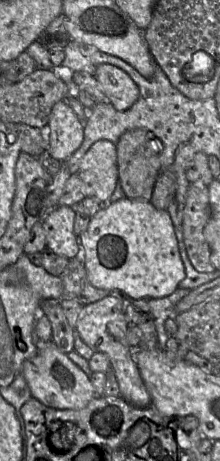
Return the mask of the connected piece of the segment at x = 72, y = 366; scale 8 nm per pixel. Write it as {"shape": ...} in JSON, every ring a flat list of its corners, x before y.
{"shape":[[38,342,38,353,24,362,23,374,32,397,51,408,79,410,96,397,90,377,53,342]]}

